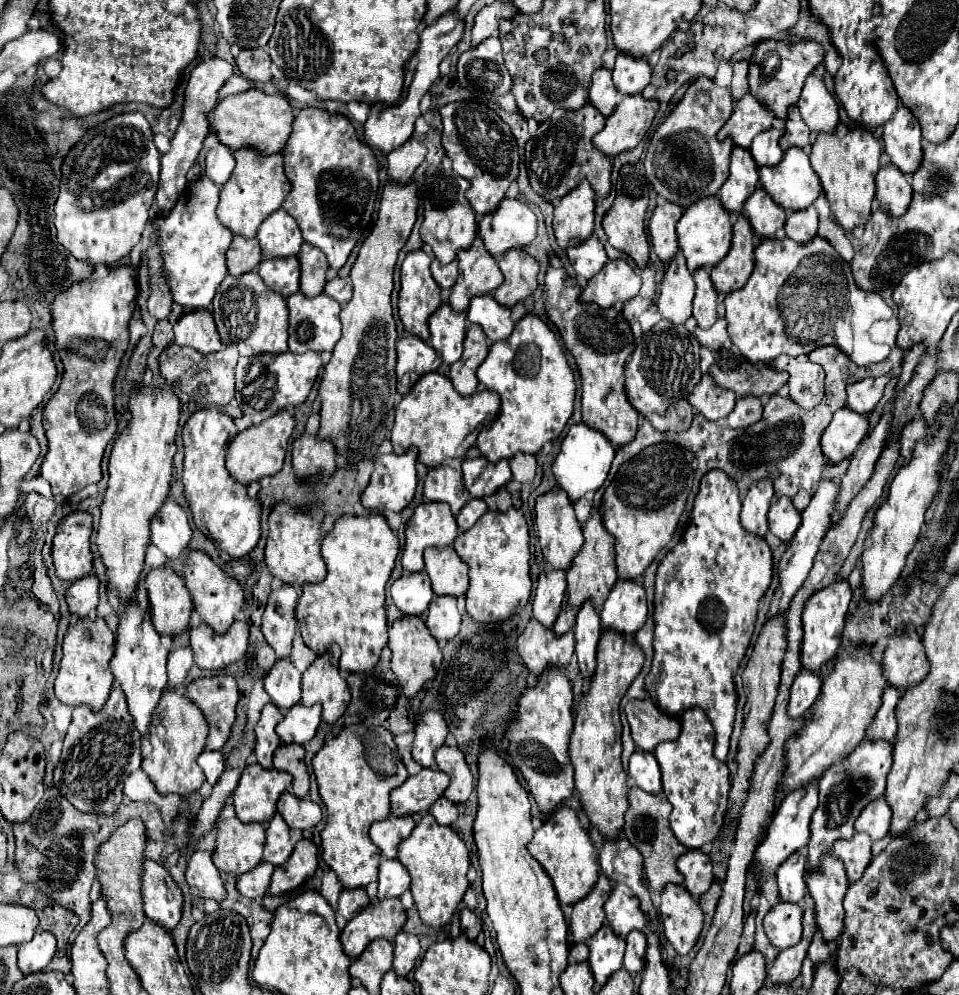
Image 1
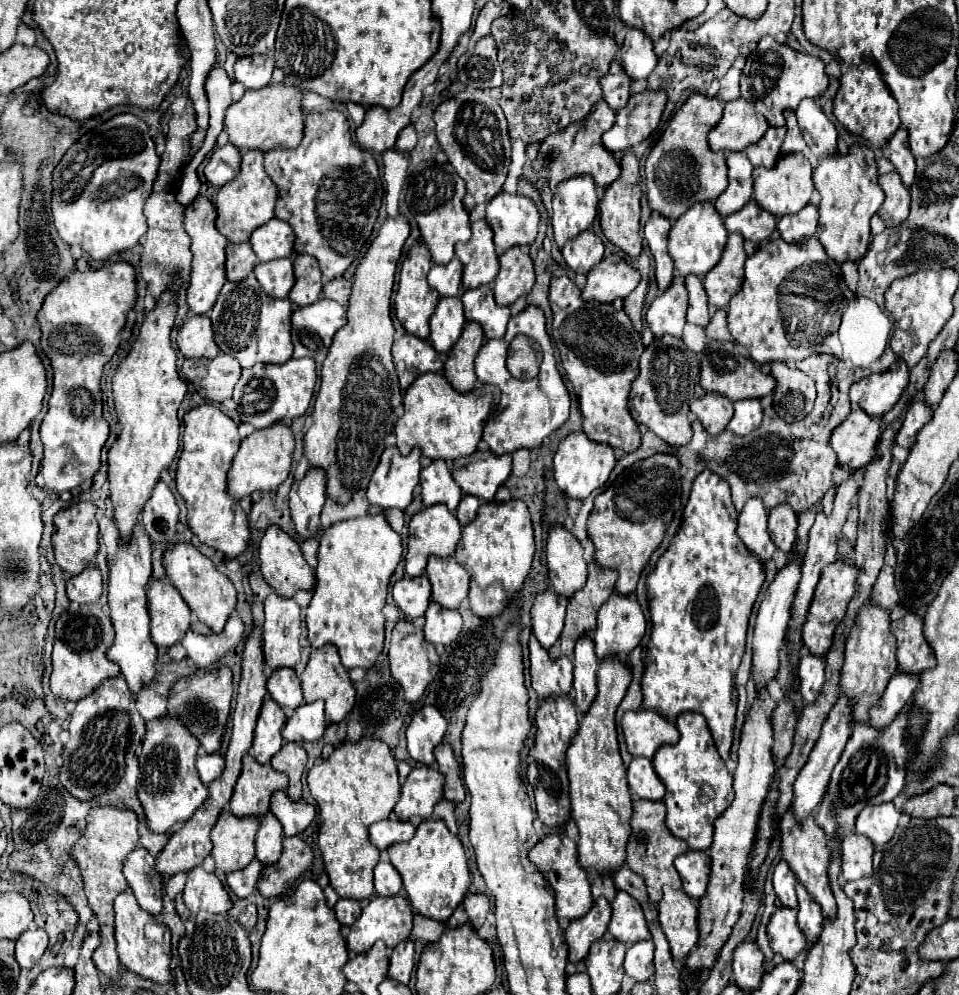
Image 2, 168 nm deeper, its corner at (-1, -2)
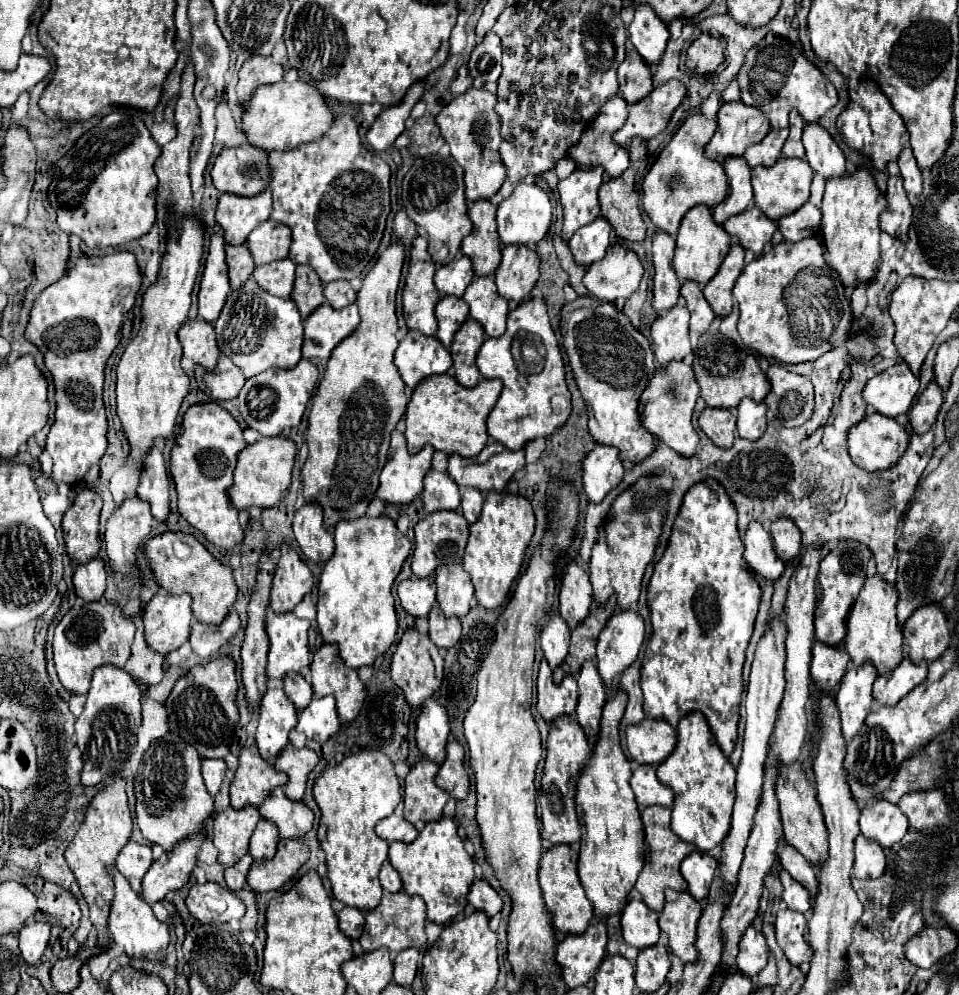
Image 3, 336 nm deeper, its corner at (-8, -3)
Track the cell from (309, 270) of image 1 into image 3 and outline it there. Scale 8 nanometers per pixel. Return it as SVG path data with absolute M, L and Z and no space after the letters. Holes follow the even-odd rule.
M308 265L296 267L296 281L290 299L294 299L302 319L306 319L316 307L326 301L322 293L322 283L320 279L316 279L316 273Z

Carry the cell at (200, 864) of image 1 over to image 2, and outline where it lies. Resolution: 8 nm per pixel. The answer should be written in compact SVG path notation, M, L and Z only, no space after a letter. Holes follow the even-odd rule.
M203 866L193 868L187 872L187 884L183 890L185 906L197 914L197 912L209 912L209 914L221 914L231 908L231 898L221 880L215 874L209 874L203 870Z

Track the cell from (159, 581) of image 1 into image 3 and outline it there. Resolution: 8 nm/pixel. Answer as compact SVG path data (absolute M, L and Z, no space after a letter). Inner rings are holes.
M160 589L144 607L144 639L150 649L166 655L180 649L190 635L190 599Z

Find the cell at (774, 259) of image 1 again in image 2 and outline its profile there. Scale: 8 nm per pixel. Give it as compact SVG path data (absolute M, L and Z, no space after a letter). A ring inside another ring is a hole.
M809 204L807 208L795 214L781 216L777 222L777 230L781 232L783 240L769 240L767 244L761 244L755 250L755 254L749 256L745 262L745 282L743 288L729 302L727 324L733 340L745 346L755 362L761 364L775 360L799 362L813 354L833 354L837 358L843 356L837 330L841 324L841 316L853 302L853 292L843 280L841 264L829 258L829 254L825 252L823 244L817 238L811 238L815 236L817 226L819 226L819 212L813 204Z

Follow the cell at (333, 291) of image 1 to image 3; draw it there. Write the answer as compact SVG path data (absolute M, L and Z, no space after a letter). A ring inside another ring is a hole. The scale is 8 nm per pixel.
M332 281L324 285L324 297L330 307L342 309L356 301L356 291L348 281Z

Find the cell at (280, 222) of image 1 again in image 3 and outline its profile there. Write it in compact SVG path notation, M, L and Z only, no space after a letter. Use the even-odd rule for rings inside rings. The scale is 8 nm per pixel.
M268 219L248 235L246 245L252 253L254 263L264 265L276 259L286 259L290 241L290 229L282 223L276 223L274 219Z

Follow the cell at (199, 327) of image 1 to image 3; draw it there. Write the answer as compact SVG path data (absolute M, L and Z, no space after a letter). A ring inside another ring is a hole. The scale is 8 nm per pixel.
M204 319L186 321L178 331L180 345L184 349L184 357L192 359L196 365L204 369L214 369L218 361L218 345L214 337L214 327Z

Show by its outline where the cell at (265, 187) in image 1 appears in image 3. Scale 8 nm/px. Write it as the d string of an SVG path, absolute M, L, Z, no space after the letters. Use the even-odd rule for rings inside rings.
M224 193L218 199L216 223L224 231L226 245L242 245L254 227L270 219L272 193L260 193L256 197L238 197Z

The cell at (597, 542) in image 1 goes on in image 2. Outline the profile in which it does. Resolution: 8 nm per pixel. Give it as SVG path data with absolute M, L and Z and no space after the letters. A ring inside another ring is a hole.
M591 560L589 562L589 578L585 582L585 586L581 590L577 590L577 594L573 594L569 598L569 606L567 606L567 618L565 618L565 628L561 632L561 636L557 638L557 642L553 644L553 648L549 648L549 656L553 660L557 660L559 656L571 656L575 642L585 636L591 634L595 628L595 618L597 618L597 610L601 608L601 604L615 592L615 580L617 580L617 570L613 568L603 568Z

